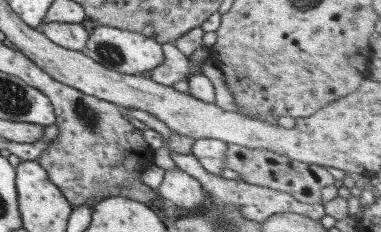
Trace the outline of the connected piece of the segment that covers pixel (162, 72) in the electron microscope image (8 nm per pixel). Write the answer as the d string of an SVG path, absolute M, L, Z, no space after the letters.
M173 43L161 45L163 62L151 70L149 78L163 86L171 87L178 80L185 79L188 73L188 58L179 52Z

